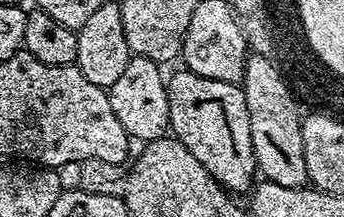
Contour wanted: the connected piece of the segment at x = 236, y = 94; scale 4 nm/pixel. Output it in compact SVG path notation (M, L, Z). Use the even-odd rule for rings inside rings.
M180 70L175 77L167 80L167 97L171 119L169 128L174 139L180 140L185 150L189 150L189 154L193 154L193 158L197 158L197 162L201 162L201 166L205 166L205 170L209 170L211 177L221 187L226 188L228 193L246 193L256 179L254 176L257 176L257 169L253 154L253 138L249 130L249 110L245 106L242 87L229 82L217 82L213 78L201 78L201 74L196 72Z

